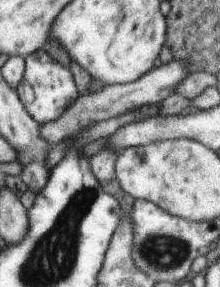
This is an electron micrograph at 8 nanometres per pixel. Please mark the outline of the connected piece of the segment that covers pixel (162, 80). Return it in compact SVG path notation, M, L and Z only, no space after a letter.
M171 57L170 61L157 65L155 69L149 69L144 76L137 77L135 81L103 86L95 89L89 95L81 94L81 97L77 97L77 101L74 101L71 107L61 113L55 121L40 124L40 133L50 146L55 145L98 121L121 115L121 113L134 110L142 105L160 102L170 93L173 93L175 87L189 74L191 74L191 71L189 71L189 63L187 61L179 61L179 59Z

